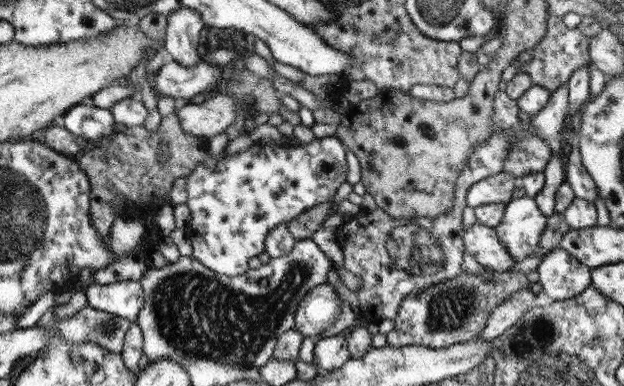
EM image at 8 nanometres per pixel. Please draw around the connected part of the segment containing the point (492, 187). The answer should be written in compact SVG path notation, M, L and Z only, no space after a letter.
M502 170L482 181L478 181L468 190L466 201L468 207L476 208L487 204L504 205L513 199L514 188L519 184L519 179Z

